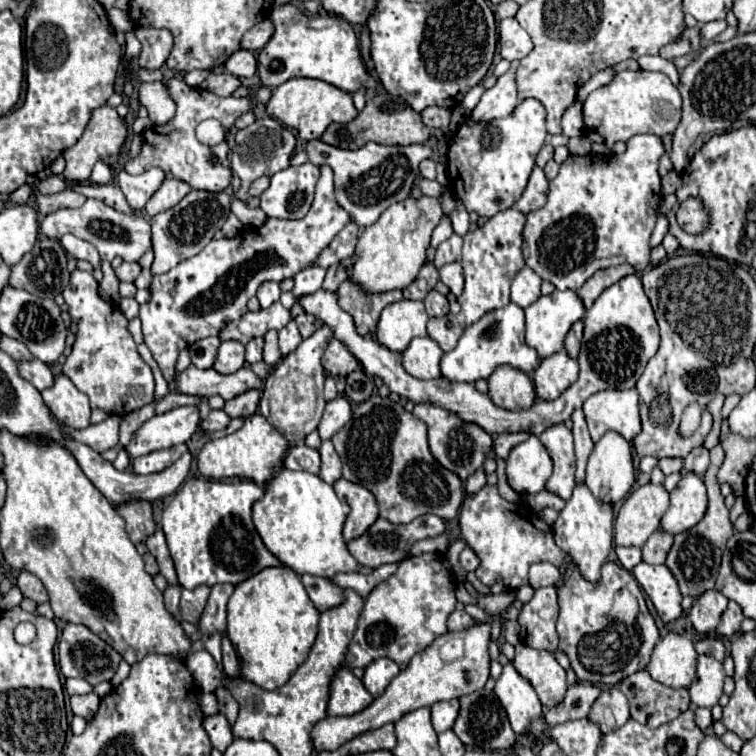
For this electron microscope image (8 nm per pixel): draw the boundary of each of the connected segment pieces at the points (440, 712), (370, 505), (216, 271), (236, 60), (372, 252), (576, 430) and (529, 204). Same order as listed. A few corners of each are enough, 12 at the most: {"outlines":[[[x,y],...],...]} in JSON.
{"outlines":[[[458,699],[432,707],[436,733],[448,731],[458,715]],[[346,479],[334,483],[350,505],[344,539],[362,535],[378,519],[378,505],[366,487]],[[320,167],[302,221],[212,239],[152,277],[144,343],[164,379],[182,349],[310,267],[350,223]],[[240,49],[230,55],[224,69],[236,77],[252,77],[256,61],[244,53],[240,61]],[[406,197],[366,227],[348,279],[408,287],[444,211]],[[582,409],[572,413],[576,447],[576,483],[584,481],[586,461],[594,449]],[[534,167],[528,187],[516,201],[522,213],[540,209],[548,199],[548,179]]]}

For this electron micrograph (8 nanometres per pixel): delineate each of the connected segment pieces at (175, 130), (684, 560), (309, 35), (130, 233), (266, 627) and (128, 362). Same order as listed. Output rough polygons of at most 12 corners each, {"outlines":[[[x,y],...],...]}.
{"outlines":[[[166,81],[176,117],[142,133],[126,171],[172,173],[192,189],[232,181],[228,143],[198,143],[204,119],[232,125],[248,99]],[[710,451],[708,511],[674,537],[664,563],[684,597],[714,589],[722,551],[734,533]],[[274,9],[258,55],[262,85],[292,77],[368,95],[358,37],[336,15]],[[100,199],[40,219],[40,233],[72,233],[102,261],[138,261],[150,249],[146,217]],[[266,567],[228,601],[240,679],[282,687],[318,633],[300,577]],[[88,271],[64,289],[76,323],[62,373],[92,409],[154,399],[128,319]]]}

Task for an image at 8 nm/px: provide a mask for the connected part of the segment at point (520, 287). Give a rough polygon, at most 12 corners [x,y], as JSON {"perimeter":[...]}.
{"perimeter":[[524,267],[512,281],[510,301],[528,307],[540,297],[540,277]]}

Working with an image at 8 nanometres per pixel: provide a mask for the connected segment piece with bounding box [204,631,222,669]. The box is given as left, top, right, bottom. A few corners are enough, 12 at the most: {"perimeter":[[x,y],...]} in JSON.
{"perimeter":[[220,633],[204,637],[204,649],[220,665]]}

